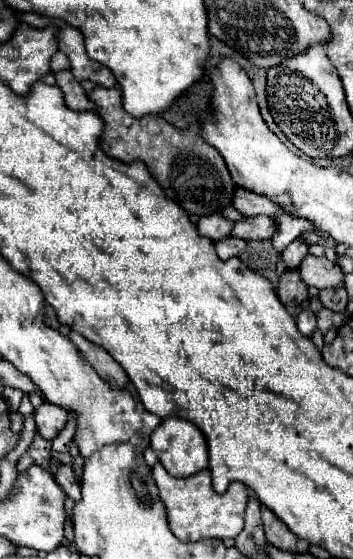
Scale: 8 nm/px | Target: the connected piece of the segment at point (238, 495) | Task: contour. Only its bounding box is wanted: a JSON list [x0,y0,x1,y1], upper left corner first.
[152,464,248,542]

